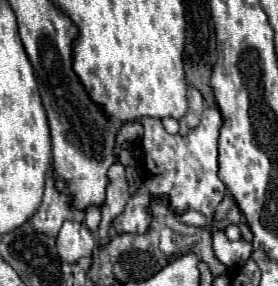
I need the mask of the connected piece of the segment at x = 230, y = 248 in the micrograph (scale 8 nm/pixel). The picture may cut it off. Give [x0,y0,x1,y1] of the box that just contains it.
[213,230,253,268]

